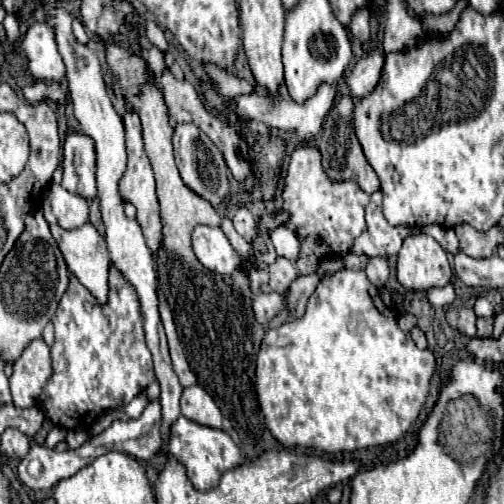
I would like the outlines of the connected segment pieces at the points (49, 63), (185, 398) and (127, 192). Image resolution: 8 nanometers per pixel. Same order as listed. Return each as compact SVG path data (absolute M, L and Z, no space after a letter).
M44 21L34 23L26 31L20 49L28 59L30 73L38 81L40 79L56 79L56 81L64 79L66 75L64 61L62 61L62 55L58 53L56 33L48 23Z
M198 385L186 387L180 399L182 415L190 421L196 421L200 425L208 425L214 429L222 429L222 413L212 401L212 397Z
M128 109L126 115L124 115L124 129L126 129L126 153L128 153L128 167L126 167L126 173L124 177L120 179L120 195L124 201L130 201L136 205L138 209L138 223L142 227L142 233L146 237L146 243L150 247L150 251L154 253L160 245L160 207L156 196L156 184L153 176L152 167L144 149L144 143L142 139L142 127L140 121L138 121L138 115Z

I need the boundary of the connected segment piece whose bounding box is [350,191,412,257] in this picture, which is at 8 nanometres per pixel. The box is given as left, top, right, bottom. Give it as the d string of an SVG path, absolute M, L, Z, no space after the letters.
M376 191L366 207L366 229L354 241L350 253L366 255L366 257L378 255L378 253L396 255L402 247L404 237L408 237L410 233L412 233L412 227L406 227L406 225L394 227L384 219L382 193Z

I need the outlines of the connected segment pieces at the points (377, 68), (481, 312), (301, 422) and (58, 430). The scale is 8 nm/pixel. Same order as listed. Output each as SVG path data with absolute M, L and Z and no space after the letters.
M374 49L366 57L362 57L346 75L344 85L348 89L348 95L352 95L354 99L364 99L366 95L370 95L380 81L384 59L386 53L382 49Z
M480 297L480 299L476 301L474 311L476 311L478 317L492 317L492 315L494 315L494 307L492 307L492 303L490 303L486 297Z
M344 269L332 275L326 275L314 295L308 299L306 305L306 313L300 319L282 323L276 329L268 329L264 339L262 339L262 349L256 357L256 395L258 395L258 403L264 415L264 423L270 429L270 433L284 445L284 447L314 447L326 453L344 453L344 451L358 451L358 449L370 449L370 447L378 447L378 445L388 445L388 443L396 443L398 439L402 439L406 435L406 431L410 429L410 425L416 421L418 413L422 411L422 405L426 403L428 397L428 385L430 385L430 377L434 371L434 355L429 349L420 351L410 333L404 333L398 325L396 325L396 317L394 313L385 307L379 297L378 289L368 281L364 271L354 271L354 269Z
M52 427L50 429L50 433L48 433L48 437L46 437L46 445L48 447L56 447L60 441L64 441L66 439L66 429L64 427Z

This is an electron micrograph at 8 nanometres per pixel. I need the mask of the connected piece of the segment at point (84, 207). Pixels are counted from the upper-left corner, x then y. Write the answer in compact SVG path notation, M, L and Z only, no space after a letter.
M52 183L42 201L42 213L50 225L76 229L88 221L88 201L68 193L62 185Z

